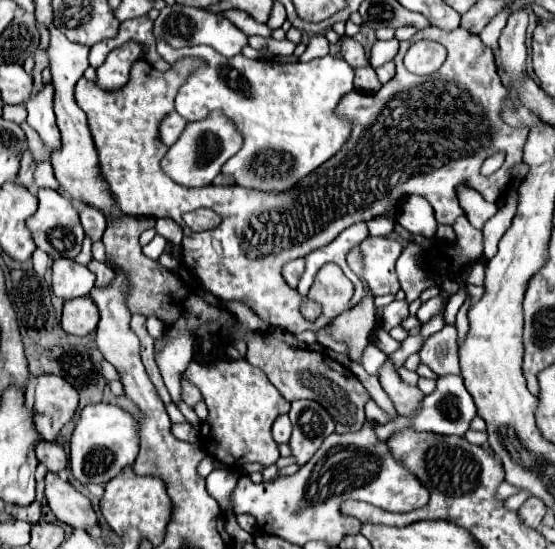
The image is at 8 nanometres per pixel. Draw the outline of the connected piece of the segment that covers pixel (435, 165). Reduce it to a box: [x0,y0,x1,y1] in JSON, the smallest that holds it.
[75,26,529,334]

